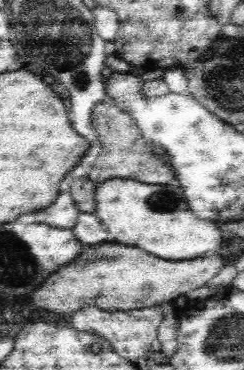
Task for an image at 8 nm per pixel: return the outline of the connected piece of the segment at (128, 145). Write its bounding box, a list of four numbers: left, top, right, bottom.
[71,101,173,213]

